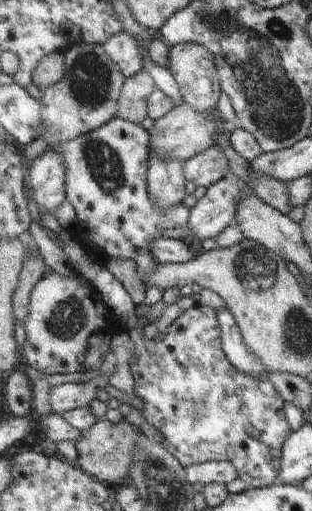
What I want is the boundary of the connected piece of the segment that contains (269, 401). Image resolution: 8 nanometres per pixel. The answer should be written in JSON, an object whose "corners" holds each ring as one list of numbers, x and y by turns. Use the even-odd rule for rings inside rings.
{"corners":[[199,293,193,299,194,305,169,325,163,338,148,339,143,327,126,330,135,350,129,360,129,369,134,379,134,393,144,401,142,415,162,435,164,449,170,451,184,467,230,462,250,488,275,486,282,469,283,445,293,432,284,415,285,399,274,389,269,377,250,377,230,363,223,349,218,311,201,305]]}

